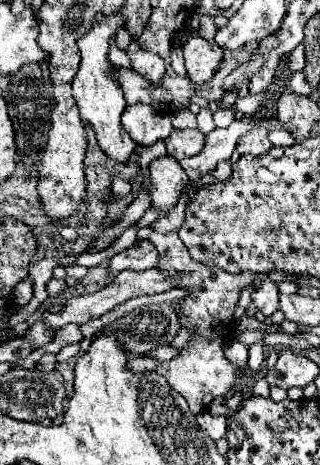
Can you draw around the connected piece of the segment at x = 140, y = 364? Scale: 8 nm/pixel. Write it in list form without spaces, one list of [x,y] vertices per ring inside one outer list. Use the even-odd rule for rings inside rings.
[[[139,356],[129,360],[127,367],[134,373],[140,371],[151,371],[156,367],[157,364],[159,364],[159,362],[159,360],[150,357]]]

